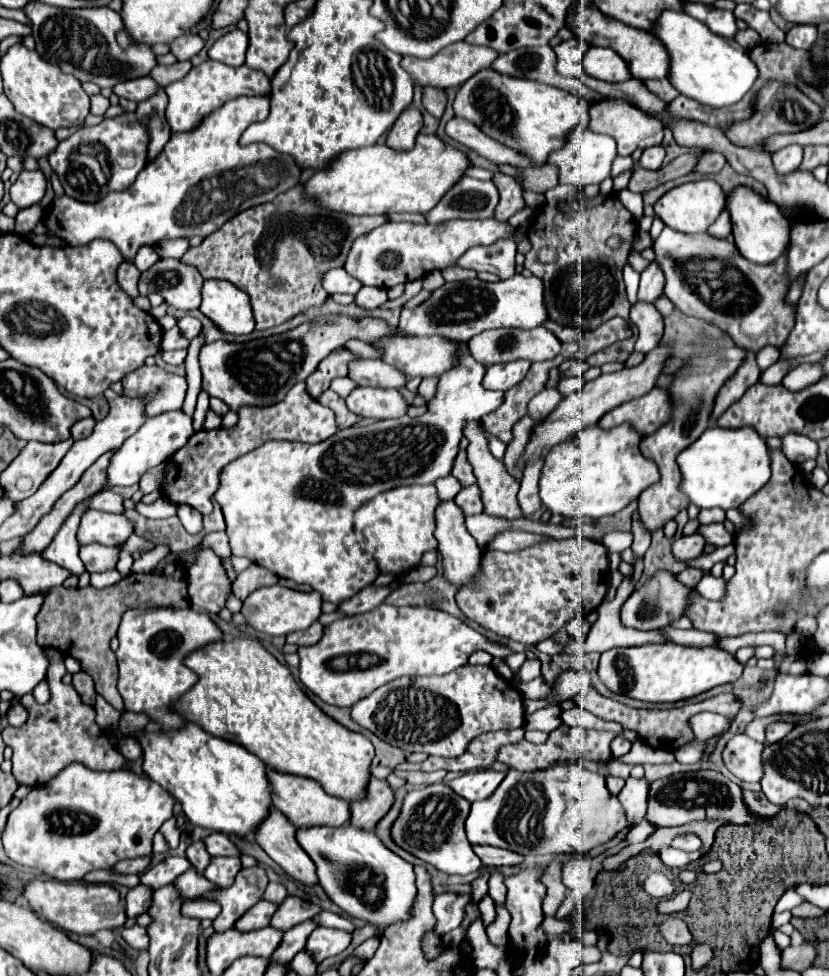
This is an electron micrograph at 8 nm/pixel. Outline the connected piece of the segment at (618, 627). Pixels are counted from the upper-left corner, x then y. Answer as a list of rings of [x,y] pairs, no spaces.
[[[632,575],[624,577],[624,581],[618,587],[618,593],[612,601],[604,599],[604,603],[596,609],[598,611],[598,621],[596,621],[596,631],[592,629],[586,643],[582,645],[582,651],[608,651],[614,647],[634,647],[634,645],[646,645],[646,643],[666,643],[660,639],[660,631],[634,631],[628,629],[620,623],[620,607],[624,601],[632,595],[634,583]]]

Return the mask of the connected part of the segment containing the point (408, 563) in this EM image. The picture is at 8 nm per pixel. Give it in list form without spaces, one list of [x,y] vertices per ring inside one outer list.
[[[408,485],[384,491],[376,499],[368,501],[366,507],[356,511],[354,535],[362,543],[364,551],[376,559],[382,573],[400,577],[416,567],[426,551],[438,547],[438,541],[434,539],[434,511],[438,505],[440,499],[434,485]]]

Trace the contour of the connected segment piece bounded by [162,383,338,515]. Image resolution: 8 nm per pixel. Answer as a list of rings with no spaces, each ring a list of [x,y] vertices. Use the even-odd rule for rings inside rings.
[[[296,383],[292,391],[284,397],[284,401],[272,407],[242,407],[238,411],[240,421],[232,429],[214,429],[214,431],[200,431],[194,433],[188,445],[184,445],[176,455],[168,459],[166,479],[162,483],[162,491],[166,497],[178,505],[190,505],[198,509],[202,515],[212,513],[212,497],[220,485],[220,471],[232,459],[238,459],[266,441],[298,441],[298,443],[320,443],[332,437],[338,427],[332,415],[332,409],[322,407],[316,399],[312,399],[306,391],[306,383]]]

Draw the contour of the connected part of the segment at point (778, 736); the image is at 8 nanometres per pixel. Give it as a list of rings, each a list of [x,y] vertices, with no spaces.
[[[774,723],[774,725],[770,725],[768,731],[766,731],[766,743],[772,745],[772,743],[782,741],[792,729],[794,729],[794,725],[790,725],[790,723],[786,723],[786,725],[784,725],[784,723]]]

